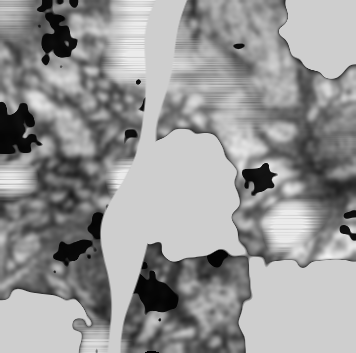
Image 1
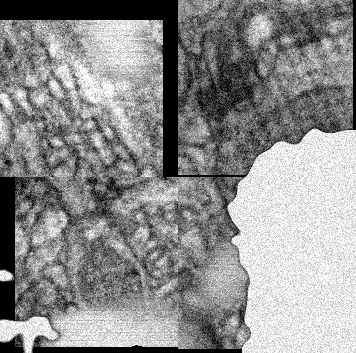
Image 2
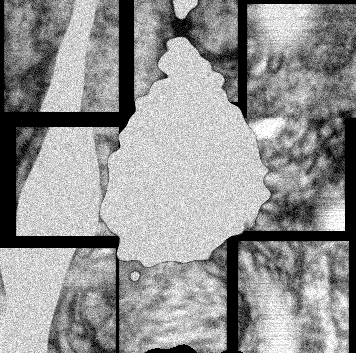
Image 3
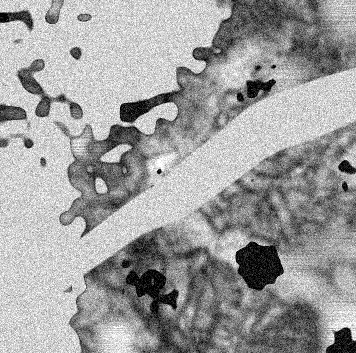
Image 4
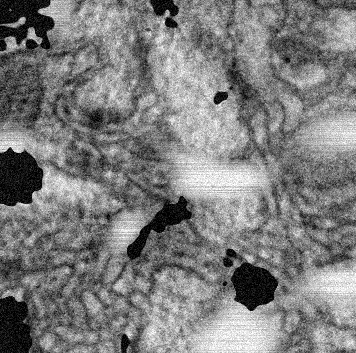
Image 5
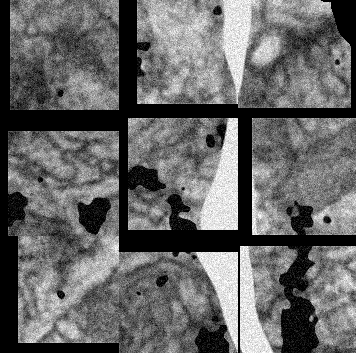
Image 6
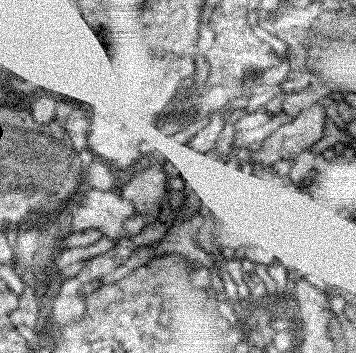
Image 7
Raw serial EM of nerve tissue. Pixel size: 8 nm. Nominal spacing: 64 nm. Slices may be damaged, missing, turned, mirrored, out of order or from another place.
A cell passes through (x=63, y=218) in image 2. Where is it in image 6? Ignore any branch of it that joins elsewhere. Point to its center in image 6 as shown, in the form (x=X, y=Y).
(x=49, y=276)

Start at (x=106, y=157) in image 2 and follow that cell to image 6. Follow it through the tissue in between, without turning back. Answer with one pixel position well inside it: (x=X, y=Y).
(x=85, y=175)

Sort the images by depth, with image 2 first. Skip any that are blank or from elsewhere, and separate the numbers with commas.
2, 4, 6, 1, 7, 5, 3

